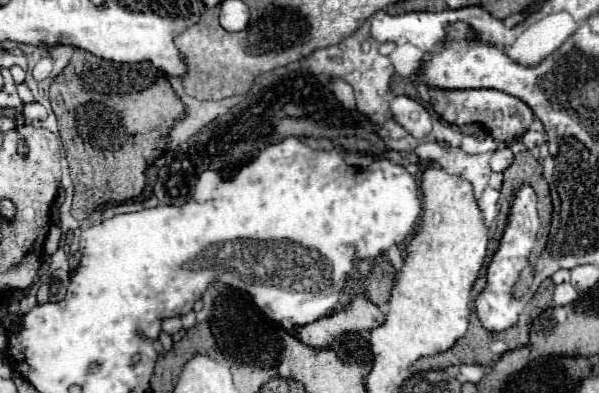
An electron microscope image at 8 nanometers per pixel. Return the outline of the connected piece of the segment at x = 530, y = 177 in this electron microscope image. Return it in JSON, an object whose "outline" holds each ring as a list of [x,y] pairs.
{"outline":[[[520,152],[514,158],[514,164],[504,172],[504,186],[502,190],[518,190],[522,184],[528,184],[536,190],[536,196],[540,196],[540,218],[544,224],[550,224],[552,220],[552,202],[550,202],[550,192],[548,184],[542,176],[542,166],[540,162],[528,152]]]}

